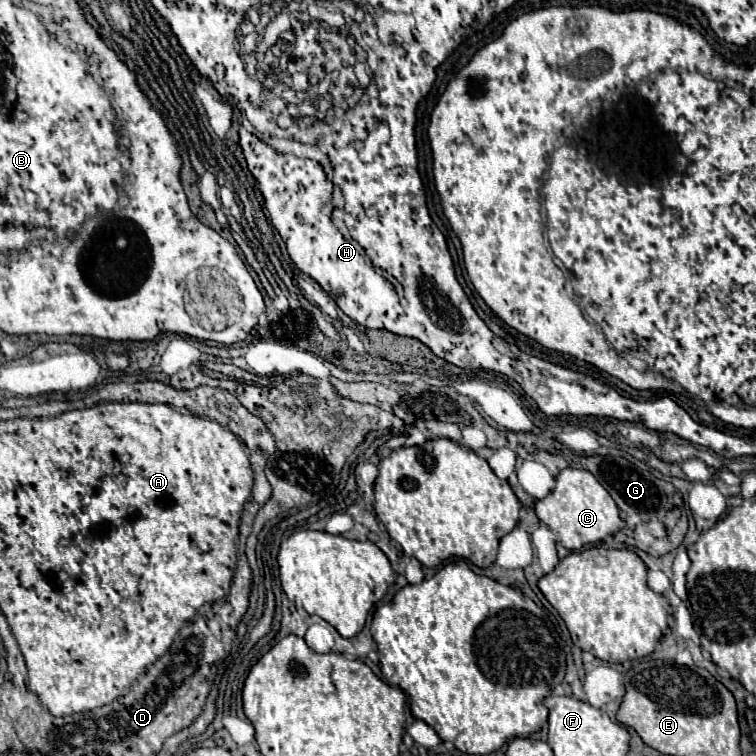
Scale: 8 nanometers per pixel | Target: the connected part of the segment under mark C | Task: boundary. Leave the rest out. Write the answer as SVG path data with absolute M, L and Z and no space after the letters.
M562 469L560 475L556 477L556 487L540 501L536 501L534 505L534 511L538 515L538 519L550 527L550 531L558 537L558 541L570 549L570 551L576 551L576 549L582 549L584 545L592 545L592 543L598 543L602 541L606 535L614 535L616 531L620 531L624 527L624 521L620 519L618 515L618 507L614 503L614 499L610 497L610 493L596 481L596 477L586 471L586 469Z

